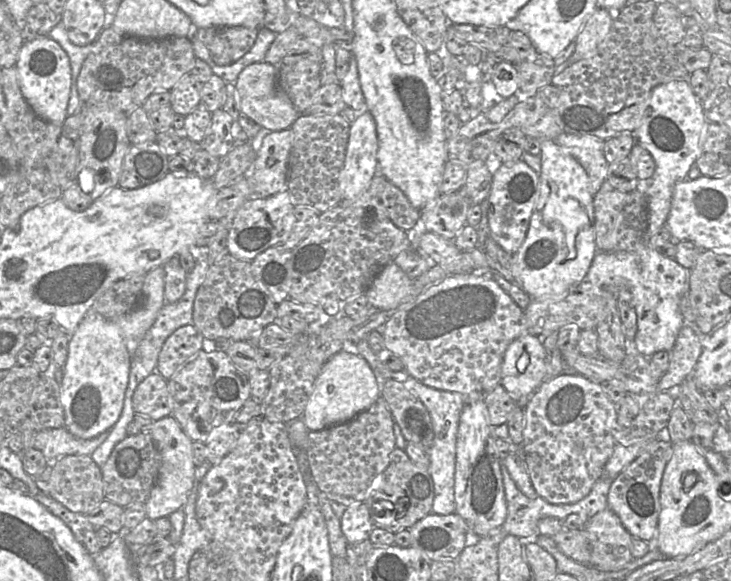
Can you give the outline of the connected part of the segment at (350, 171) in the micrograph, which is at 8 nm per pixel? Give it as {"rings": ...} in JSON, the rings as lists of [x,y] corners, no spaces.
{"rings":[[[367,111],[350,127],[344,166],[339,175],[343,199],[355,199],[366,190],[379,170],[376,122]]]}

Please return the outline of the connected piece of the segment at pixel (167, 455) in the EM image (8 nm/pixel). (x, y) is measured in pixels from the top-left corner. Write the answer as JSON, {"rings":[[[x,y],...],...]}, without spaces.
{"rings":[[[172,415],[154,421],[149,433],[159,451],[160,469],[156,483],[144,504],[146,517],[155,521],[161,517],[168,517],[180,508],[184,509],[194,485],[196,465],[192,451],[193,441]]]}

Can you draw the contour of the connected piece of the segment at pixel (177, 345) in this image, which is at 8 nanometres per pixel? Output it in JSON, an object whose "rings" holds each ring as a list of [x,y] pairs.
{"rings":[[[194,324],[176,329],[163,343],[156,372],[169,380],[184,363],[205,349],[206,342]]]}

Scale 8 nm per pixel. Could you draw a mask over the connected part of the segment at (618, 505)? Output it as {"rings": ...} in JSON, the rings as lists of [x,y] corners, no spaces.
{"rings":[[[663,428],[657,439],[648,441],[640,454],[612,480],[609,488],[608,508],[618,515],[632,536],[646,542],[652,541],[657,535],[661,511],[660,485],[664,469],[672,454],[673,443],[670,442],[667,428]]]}

